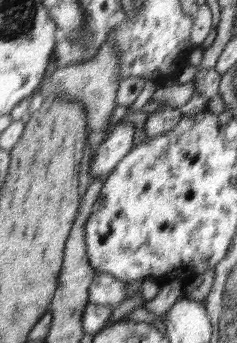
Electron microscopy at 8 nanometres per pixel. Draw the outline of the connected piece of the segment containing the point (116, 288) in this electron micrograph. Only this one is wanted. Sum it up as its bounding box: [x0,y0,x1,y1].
[89,274,142,309]

